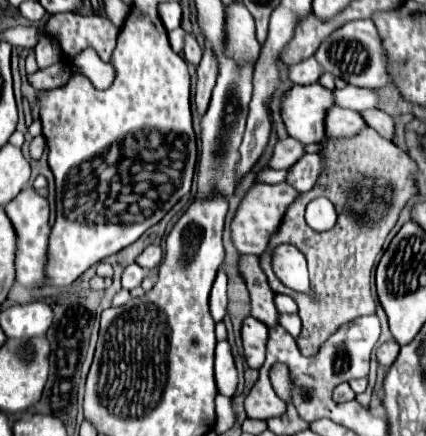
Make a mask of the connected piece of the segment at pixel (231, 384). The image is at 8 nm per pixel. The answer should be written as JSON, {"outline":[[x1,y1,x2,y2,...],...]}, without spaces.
{"outline":[[227,339,217,341,217,349,215,349,215,381,217,381,217,389,221,395,233,397,237,391,237,369,235,369,235,359,231,353,231,345]]}

